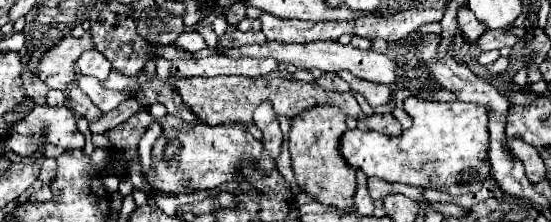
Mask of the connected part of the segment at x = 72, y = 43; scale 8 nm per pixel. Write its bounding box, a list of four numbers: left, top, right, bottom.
[35,33,93,91]

